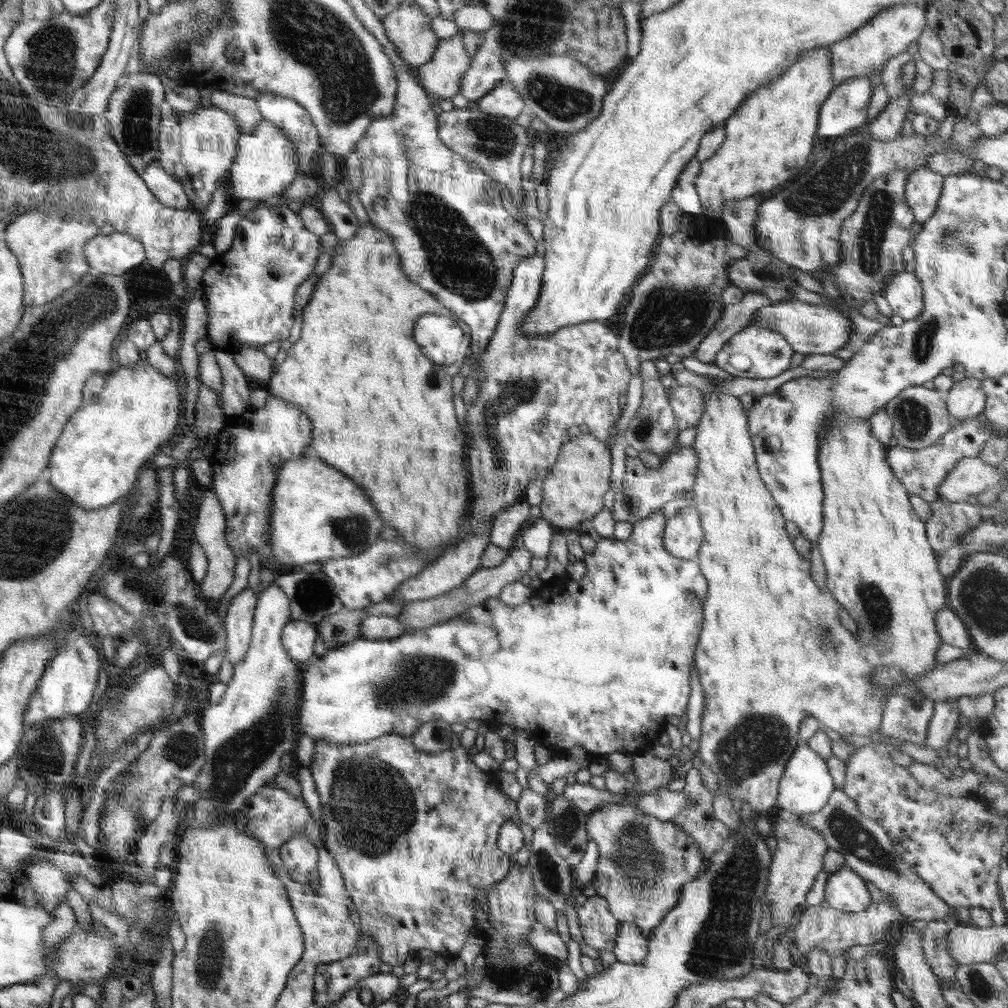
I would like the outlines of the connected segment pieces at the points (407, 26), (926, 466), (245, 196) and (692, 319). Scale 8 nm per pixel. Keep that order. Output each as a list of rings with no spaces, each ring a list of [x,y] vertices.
[[[403,2],[381,20],[386,36],[399,56],[414,68],[432,60],[440,41],[430,30],[430,17],[420,9],[416,3]]]
[[[975,417],[954,422],[949,432],[946,432],[936,444],[928,448],[910,449],[902,446],[894,446],[887,450],[886,462],[890,466],[890,470],[894,472],[894,476],[902,482],[907,494],[915,495],[922,498],[926,503],[934,503],[939,500],[938,486],[942,485],[942,481],[952,473],[956,463],[960,459],[977,457],[982,451],[984,444],[995,436],[995,432],[991,429],[990,424],[984,423]]]
[[[264,118],[252,132],[239,136],[237,150],[228,176],[233,205],[242,200],[264,200],[278,196],[299,174],[299,158],[295,146],[282,129]]]
[[[682,212],[679,224],[675,234],[664,235],[658,240],[654,262],[631,286],[624,324],[615,315],[604,321],[598,320],[618,336],[619,351],[624,355],[632,377],[639,374],[642,360],[658,361],[669,354],[681,357],[694,354],[706,335],[720,323],[724,307],[722,293],[732,284],[727,268],[749,251],[741,246],[724,248],[724,236],[729,238],[727,228],[722,228],[720,234],[710,230],[708,242],[708,230],[701,232],[699,223],[696,230],[690,213]]]

